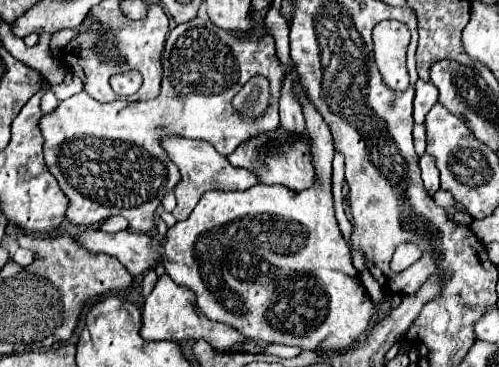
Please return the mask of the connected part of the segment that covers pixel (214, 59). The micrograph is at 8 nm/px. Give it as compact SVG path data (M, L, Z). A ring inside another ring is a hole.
M193 18L185 24L179 24L171 30L169 38L167 38L167 44L165 44L165 52L163 52L163 84L161 84L161 94L153 100L147 100L147 102L127 102L127 100L115 100L115 102L109 102L109 104L99 104L97 100L93 100L87 92L79 92L63 102L59 102L57 110L49 116L43 116L41 118L41 132L43 132L43 138L45 138L45 162L47 162L47 168L49 172L57 178L63 194L69 198L69 208L67 208L67 218L69 222L73 224L79 224L79 226L93 226L93 224L99 224L115 214L121 214L129 220L129 230L135 230L139 234L147 234L155 228L155 210L157 206L161 204L161 198L165 194L169 194L177 182L179 182L179 170L177 166L171 162L171 158L167 156L167 152L161 148L161 140L167 138L167 136L183 136L183 138L201 138L201 140L207 140L209 144L215 146L215 150L223 156L229 156L241 142L247 142L259 134L265 134L265 132L275 132L279 128L279 86L283 86L283 66L281 62L277 60L275 56L275 40L273 36L249 36L249 38L233 38L231 34L227 34L225 30L213 26L207 18ZM253 76L265 76L269 80L269 90L271 90L271 98L269 98L269 108L263 112L263 116L241 116L235 108L233 108L233 96L243 88L243 84L253 78Z

